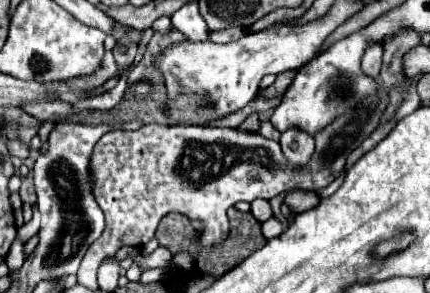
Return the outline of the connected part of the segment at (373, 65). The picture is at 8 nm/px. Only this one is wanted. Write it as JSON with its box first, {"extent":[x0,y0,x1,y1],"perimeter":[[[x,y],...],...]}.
{"extent":[361,45,383,77],"perimeter":[[[373,45],[365,51],[363,63],[361,63],[361,71],[367,77],[377,77],[381,71],[381,57],[383,57],[383,49],[379,45]]]}

